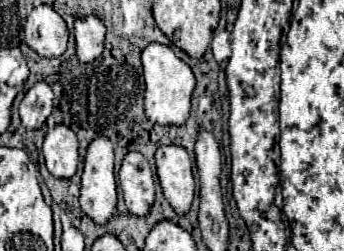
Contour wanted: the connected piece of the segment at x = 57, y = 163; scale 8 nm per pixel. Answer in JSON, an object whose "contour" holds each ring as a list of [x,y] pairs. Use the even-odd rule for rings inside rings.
{"contour":[[[55,126],[43,142],[43,156],[47,170],[55,178],[69,180],[79,166],[79,154],[75,154],[75,134],[67,126]]]}

